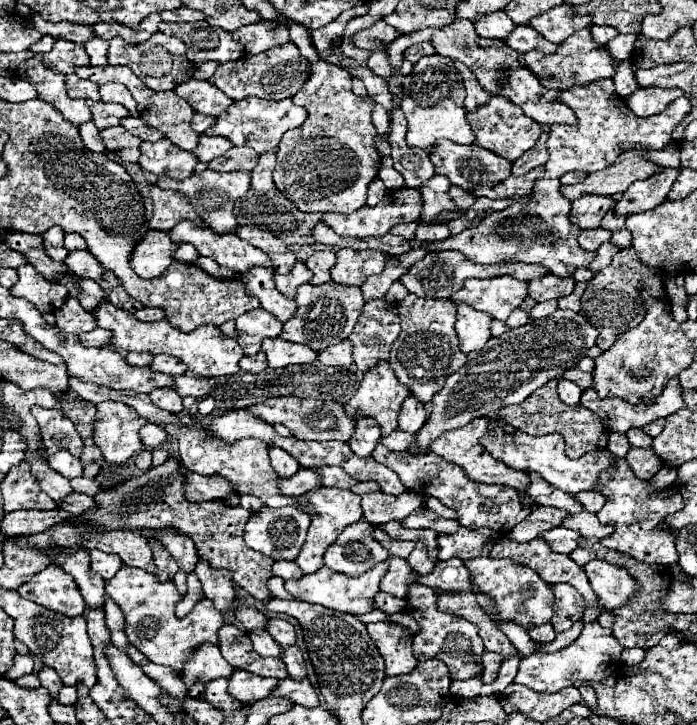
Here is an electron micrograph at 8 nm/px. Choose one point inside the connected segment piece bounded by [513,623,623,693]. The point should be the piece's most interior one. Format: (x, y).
(595, 655)

